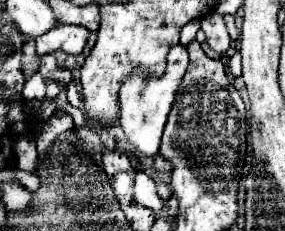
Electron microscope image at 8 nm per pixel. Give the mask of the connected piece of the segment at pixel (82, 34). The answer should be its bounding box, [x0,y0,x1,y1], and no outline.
[36,24,90,56]

